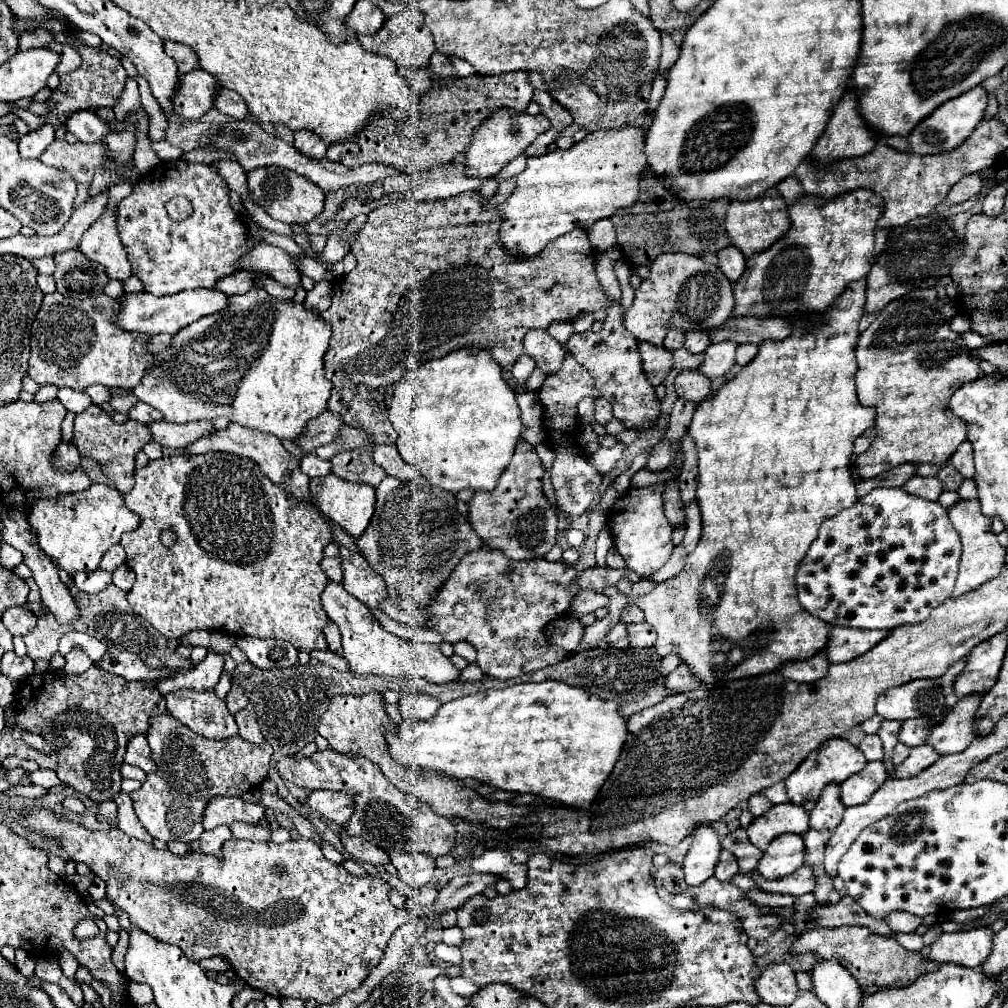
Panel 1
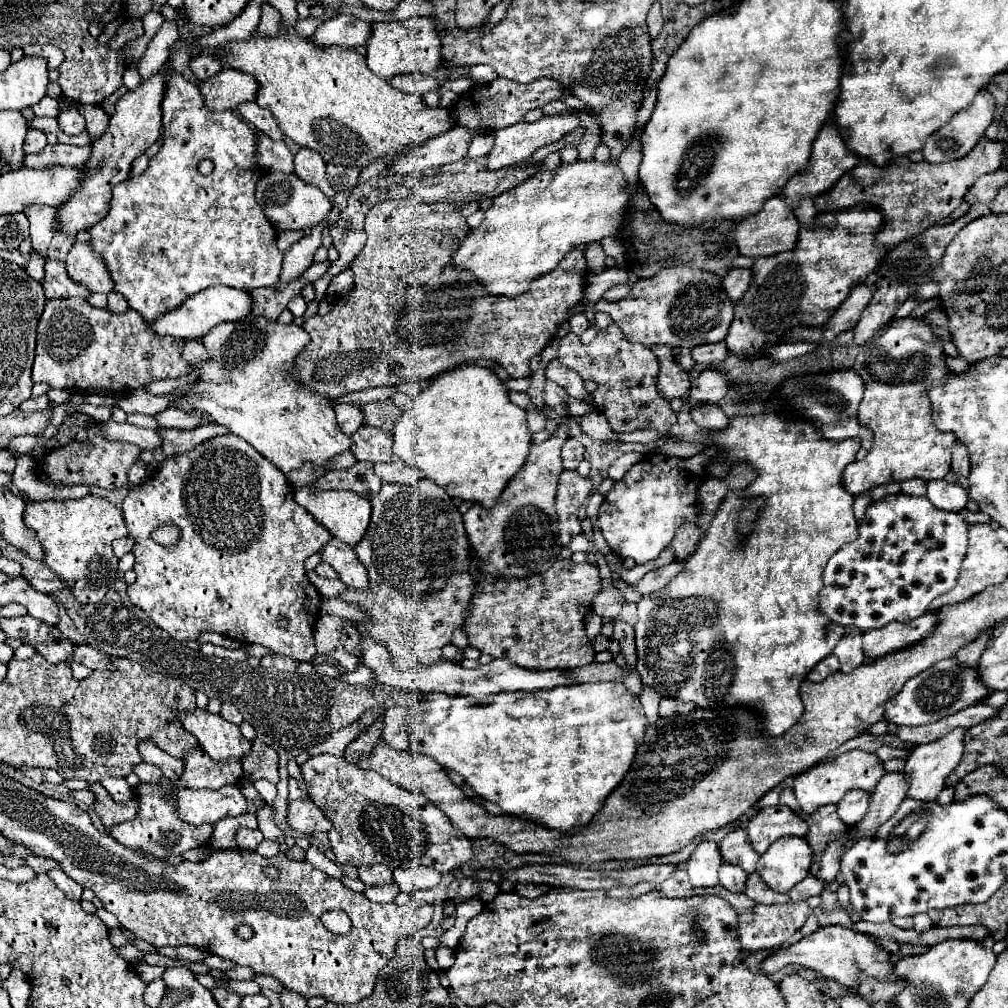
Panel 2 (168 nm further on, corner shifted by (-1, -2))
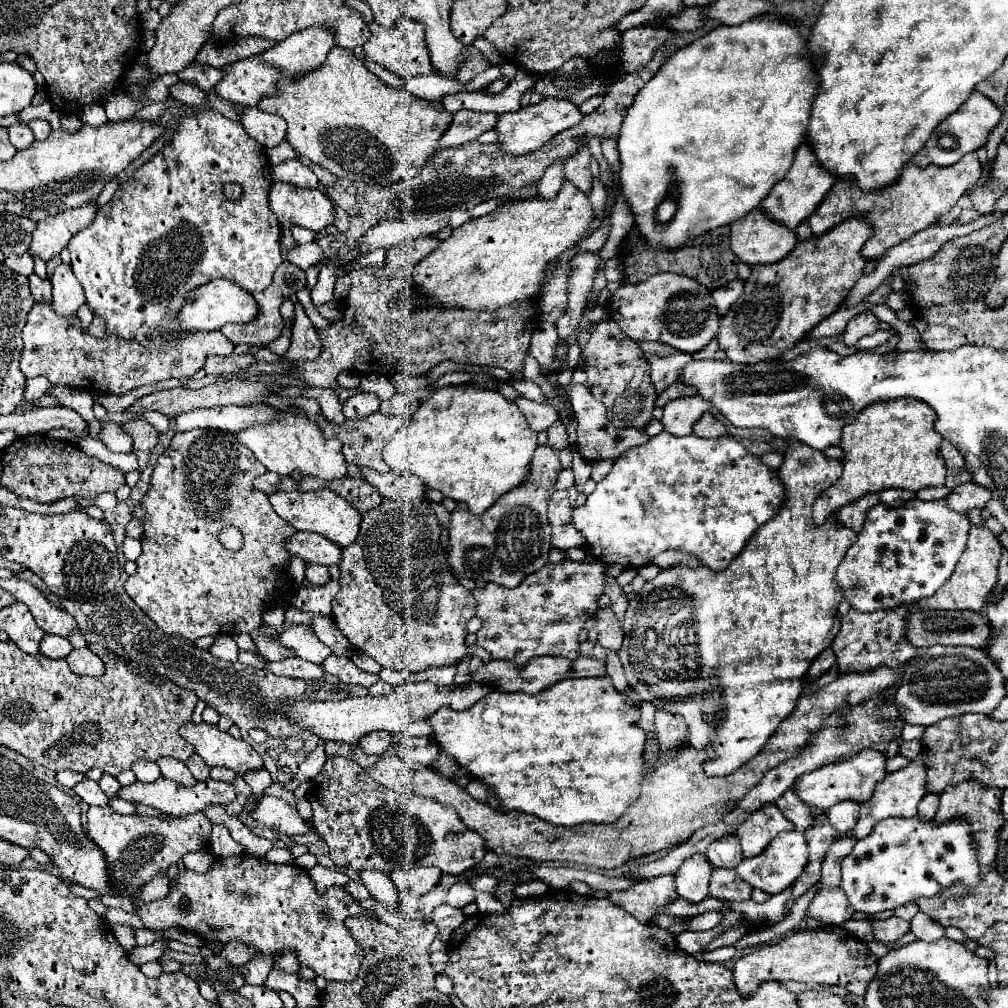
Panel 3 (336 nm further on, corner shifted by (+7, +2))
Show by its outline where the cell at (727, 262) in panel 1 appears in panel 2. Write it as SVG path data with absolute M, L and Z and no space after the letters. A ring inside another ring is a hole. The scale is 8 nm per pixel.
M735 267L731 269L725 279L723 279L723 287L727 291L727 295L737 301L739 297L743 297L743 293L747 291L749 287L749 281L751 281L751 271L749 269L743 269L743 267Z

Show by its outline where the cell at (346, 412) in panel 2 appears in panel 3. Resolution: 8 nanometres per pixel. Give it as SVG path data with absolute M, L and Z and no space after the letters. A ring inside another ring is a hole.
M357 393L343 405L343 415L345 415L345 419L367 417L367 415L379 411L379 405L381 405L381 399L377 395L373 395L373 393Z

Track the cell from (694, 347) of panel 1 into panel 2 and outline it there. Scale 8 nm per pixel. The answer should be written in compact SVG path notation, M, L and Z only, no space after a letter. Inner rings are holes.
M723 341L715 345L697 345L691 349L691 355L695 363L721 363L727 355L727 345Z

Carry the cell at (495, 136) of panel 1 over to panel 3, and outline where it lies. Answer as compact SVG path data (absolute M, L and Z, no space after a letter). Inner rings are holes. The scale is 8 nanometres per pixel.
M545 97L535 105L527 105L527 107L521 107L519 111L499 115L495 131L499 133L499 147L503 151L507 151L511 155L525 155L525 153L531 153L531 151L539 149L543 143L547 143L559 131L575 127L581 119L583 119L583 113L571 101Z

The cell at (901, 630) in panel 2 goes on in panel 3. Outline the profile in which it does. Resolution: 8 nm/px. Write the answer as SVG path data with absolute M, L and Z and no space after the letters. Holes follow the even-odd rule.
M917 609L909 615L907 639L915 647L933 647L933 645L971 645L987 647L991 637L991 623L983 613L975 611L923 611Z

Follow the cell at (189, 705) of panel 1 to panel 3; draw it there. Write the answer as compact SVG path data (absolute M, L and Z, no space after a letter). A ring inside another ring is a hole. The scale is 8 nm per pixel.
M187 723L179 729L179 735L195 747L209 767L227 767L237 775L263 769L263 759L249 743L233 739L229 733L219 731L217 725Z

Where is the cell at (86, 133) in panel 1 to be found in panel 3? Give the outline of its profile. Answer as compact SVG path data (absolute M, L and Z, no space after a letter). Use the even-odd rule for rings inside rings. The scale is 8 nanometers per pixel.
M41 119L31 121L29 127L31 127L31 131L33 131L33 135L35 135L37 141L43 141L49 135L49 131L51 131L51 125L47 121L41 121Z

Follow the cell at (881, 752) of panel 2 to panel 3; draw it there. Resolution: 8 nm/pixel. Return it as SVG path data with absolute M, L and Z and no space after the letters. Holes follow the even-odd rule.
M905 741L903 745L901 745L901 749L899 749L899 753L903 755L903 757L907 757L907 759L917 759L919 757L919 753L921 753L921 743L919 741Z

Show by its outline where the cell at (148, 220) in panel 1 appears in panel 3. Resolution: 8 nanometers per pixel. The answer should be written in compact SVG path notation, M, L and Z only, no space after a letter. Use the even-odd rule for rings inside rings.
M199 111L195 115L185 115L181 117L177 131L171 139L171 143L167 147L163 147L149 163L145 163L141 169L137 169L137 173L123 183L113 201L109 201L103 209L97 211L95 219L91 221L91 225L87 225L85 229L81 229L71 241L69 241L69 251L71 251L71 269L75 273L75 277L79 279L79 283L85 289L85 305L89 305L91 313L95 317L101 317L105 321L105 331L107 333L115 333L117 337L123 337L127 341L159 341L161 345L173 343L179 335L183 335L185 331L181 329L177 315L179 309L183 307L183 301L189 297L191 291L195 291L197 287L215 281L215 279L229 279L235 281L237 285L241 285L243 289L255 293L255 291L263 291L271 285L273 273L275 269L283 263L281 259L281 249L279 249L279 237L281 237L281 227L279 221L275 217L275 213L269 207L269 189L271 189L273 177L271 177L271 165L265 157L265 149L263 145L259 145L255 139L251 139L241 123L235 123L223 115L219 115L217 111ZM225 183L237 183L243 189L243 195L237 201L229 201L223 193L223 185Z

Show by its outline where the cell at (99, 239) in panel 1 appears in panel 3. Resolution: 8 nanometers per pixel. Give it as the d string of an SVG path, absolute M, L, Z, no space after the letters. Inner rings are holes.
M59 265L55 269L55 273L51 275L51 283L53 283L53 301L51 307L55 309L55 313L59 313L59 317L75 317L77 309L85 303L85 295L83 295L83 287L81 283L75 279L71 265Z

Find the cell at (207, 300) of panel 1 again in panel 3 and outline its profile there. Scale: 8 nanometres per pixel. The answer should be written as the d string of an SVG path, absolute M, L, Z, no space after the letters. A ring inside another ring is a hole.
M215 279L207 285L197 287L179 313L179 323L185 331L215 331L227 323L251 323L259 313L259 305L249 291L227 281Z

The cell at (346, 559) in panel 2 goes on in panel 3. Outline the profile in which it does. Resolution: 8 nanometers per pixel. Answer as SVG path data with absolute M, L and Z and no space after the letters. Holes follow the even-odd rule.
M295 531L289 541L285 541L285 549L291 557L301 557L305 563L335 565L341 561L341 547L329 539L323 539L319 533Z

